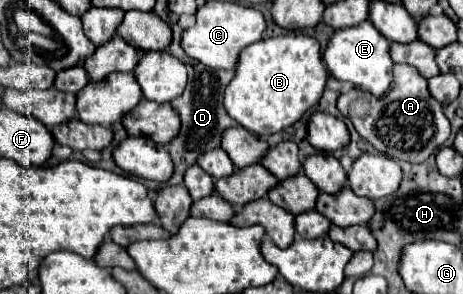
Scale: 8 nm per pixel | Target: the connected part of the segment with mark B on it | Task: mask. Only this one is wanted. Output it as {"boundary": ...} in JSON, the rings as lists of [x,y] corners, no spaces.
{"boundary":[[[283,34],[247,46],[237,62],[235,78],[225,90],[229,116],[247,130],[271,136],[293,126],[319,102],[327,84],[321,44],[305,34]]]}

